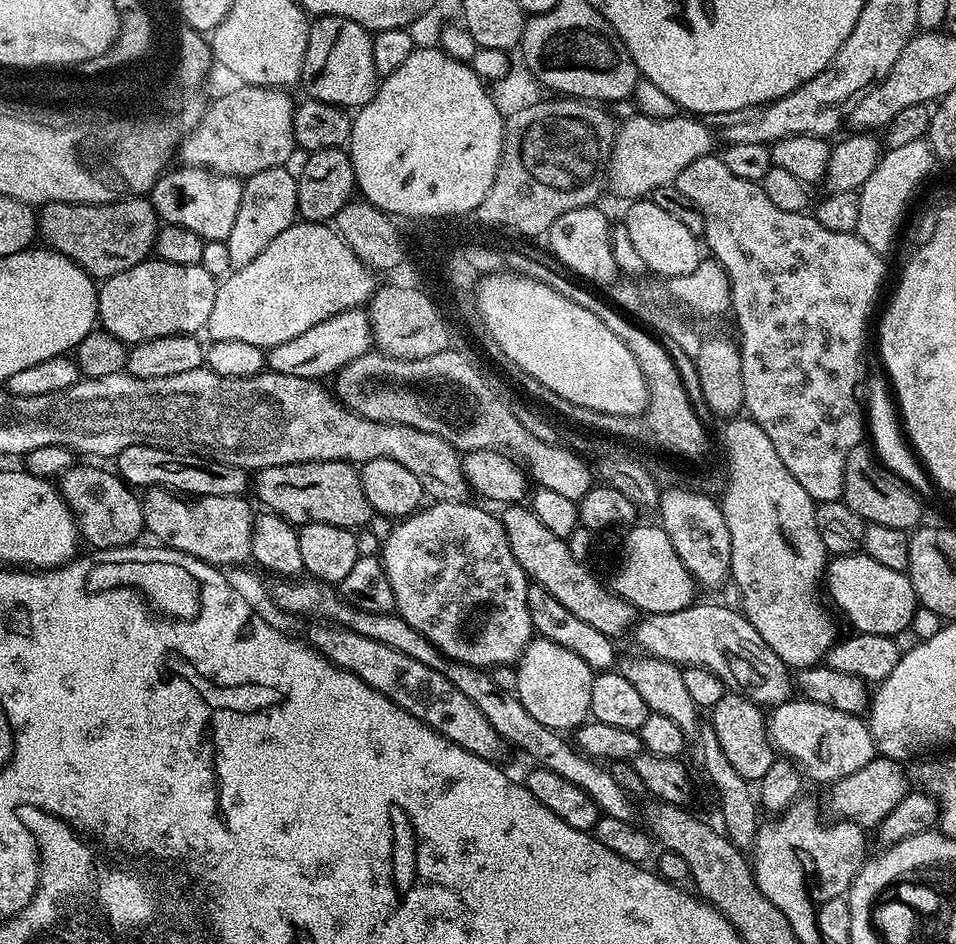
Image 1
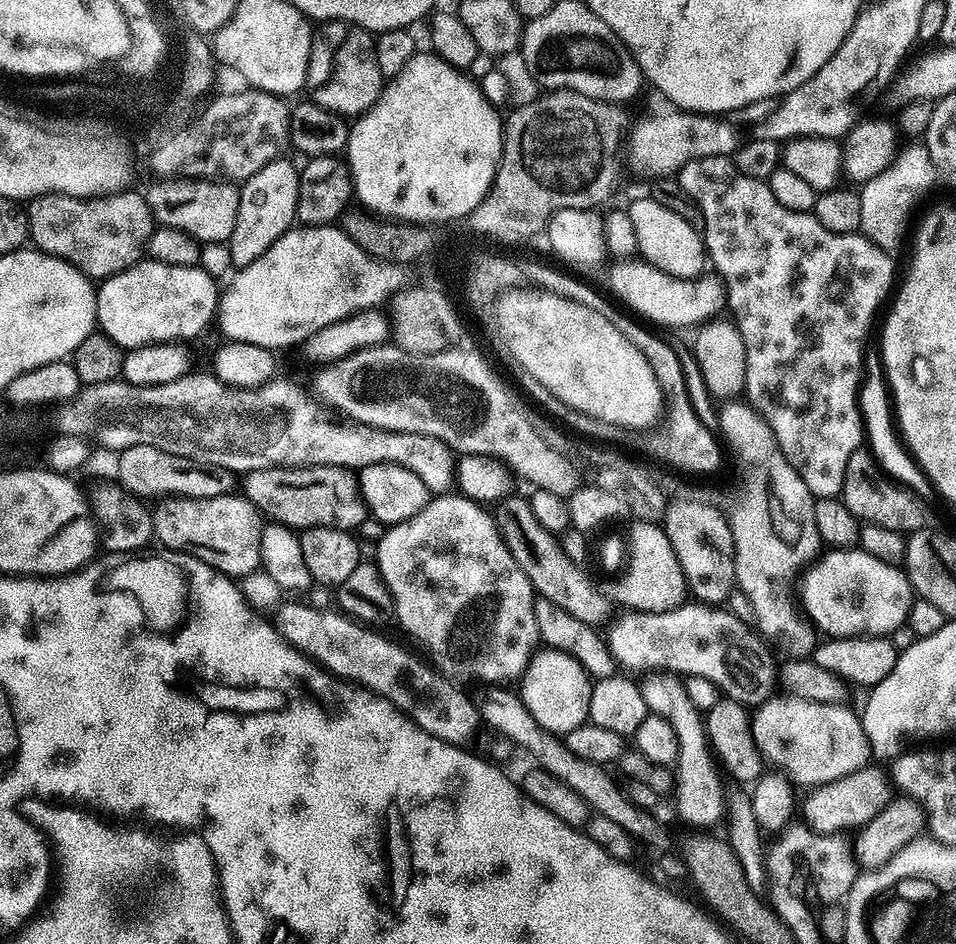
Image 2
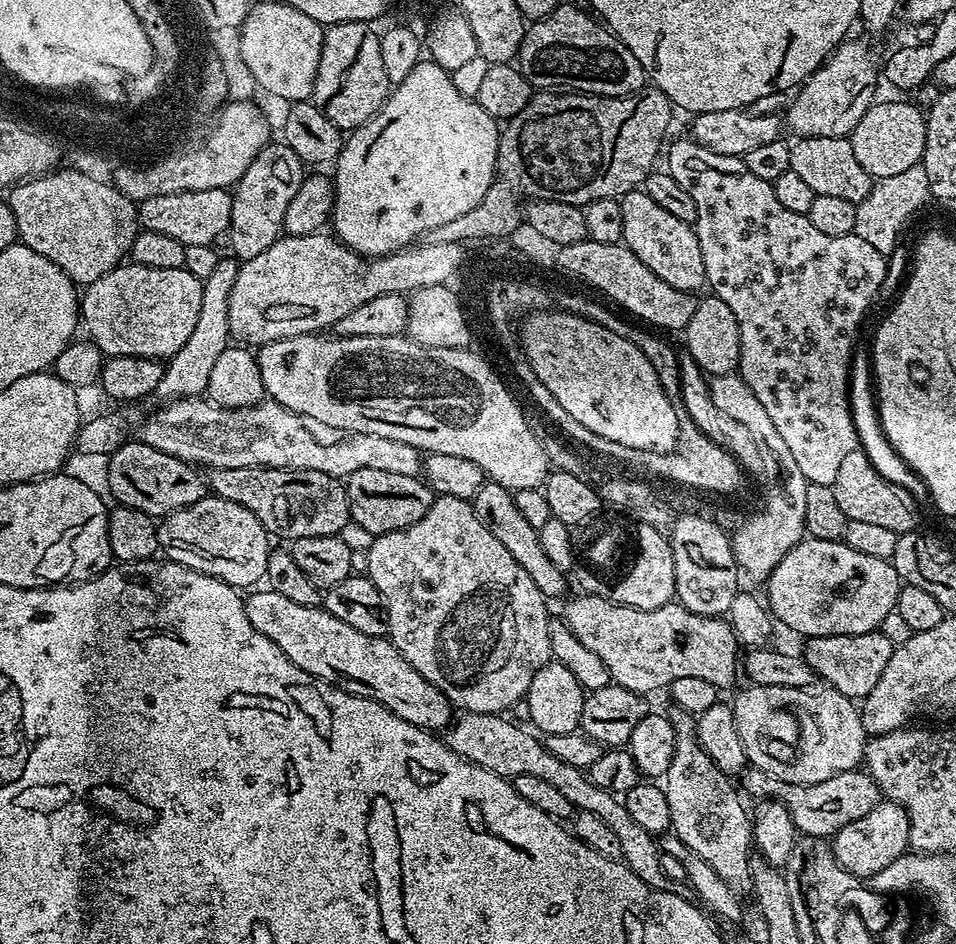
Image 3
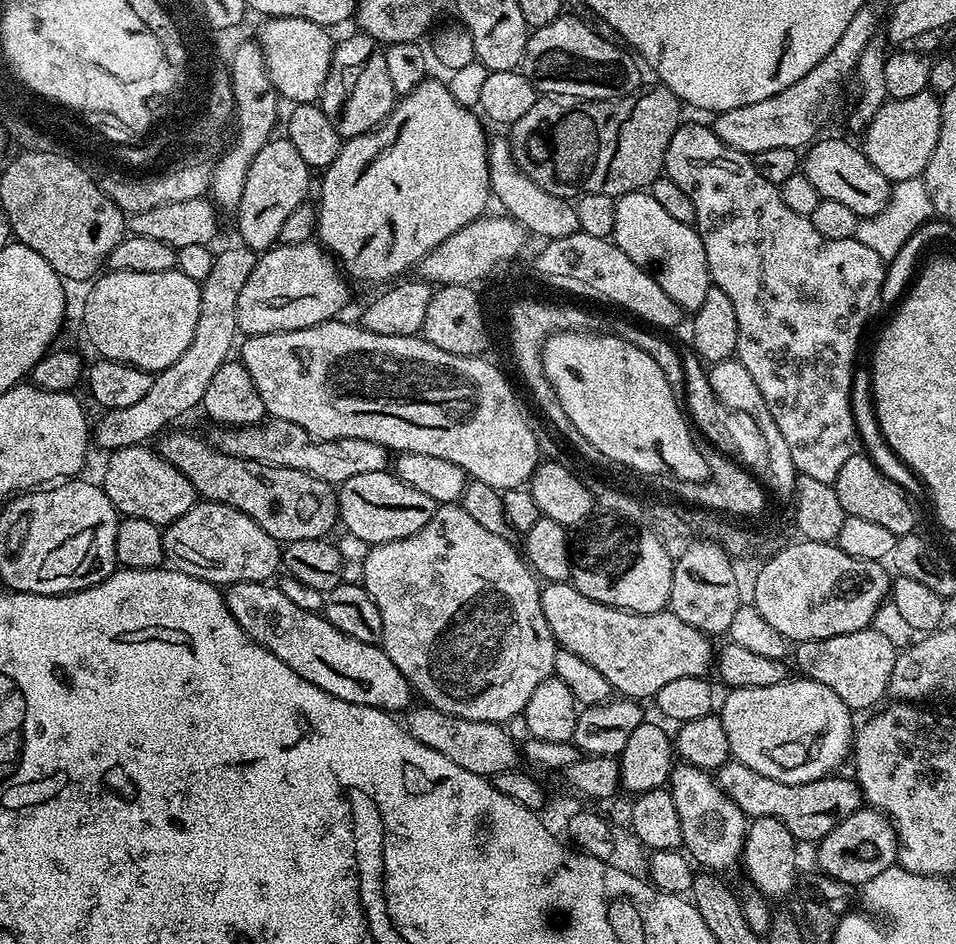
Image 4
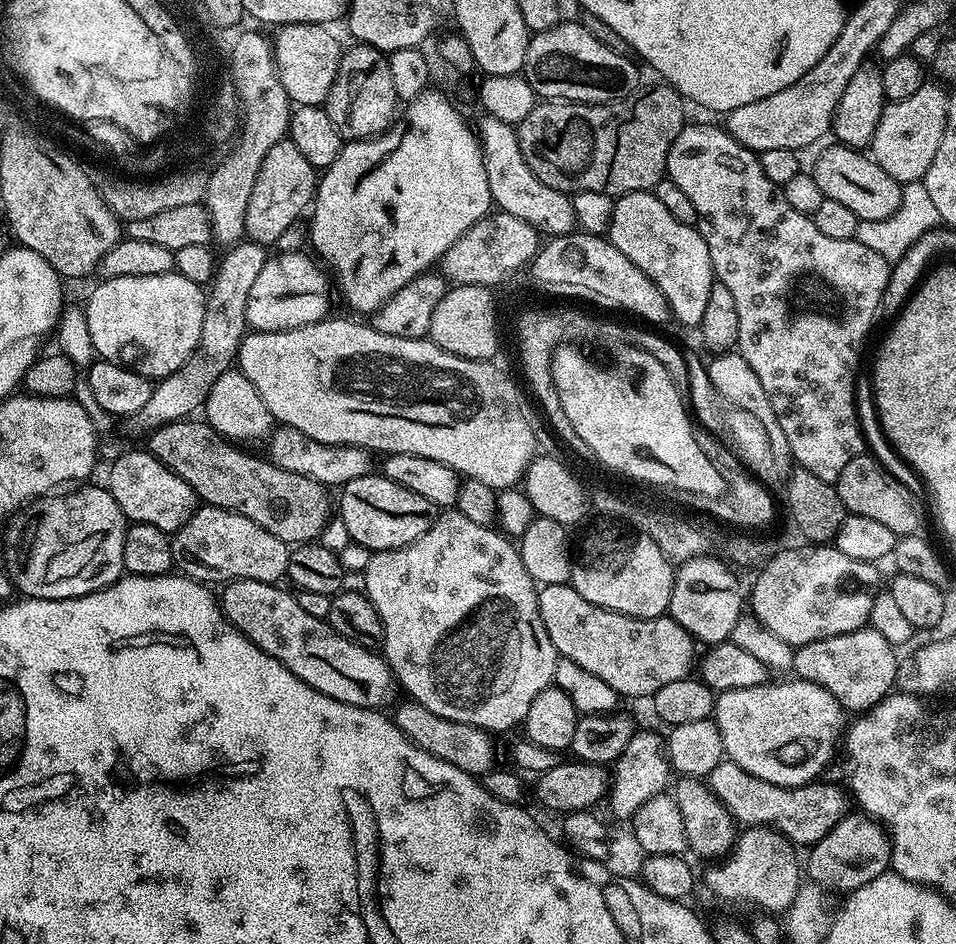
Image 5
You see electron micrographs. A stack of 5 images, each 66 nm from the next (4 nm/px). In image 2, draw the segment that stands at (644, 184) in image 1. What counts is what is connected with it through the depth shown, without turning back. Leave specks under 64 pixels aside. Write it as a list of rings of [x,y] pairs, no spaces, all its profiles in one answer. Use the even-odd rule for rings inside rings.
[[[668,110],[661,116],[644,120],[630,134],[630,152],[636,160],[648,167],[649,177],[668,178],[679,173],[680,168],[690,160],[707,156],[731,157],[742,143],[740,132],[731,124],[731,119],[720,114]]]

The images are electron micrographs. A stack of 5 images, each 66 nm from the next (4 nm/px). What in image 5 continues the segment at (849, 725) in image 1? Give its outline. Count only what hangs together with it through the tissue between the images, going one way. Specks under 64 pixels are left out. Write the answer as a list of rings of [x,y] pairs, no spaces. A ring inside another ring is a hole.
[[[792,678],[790,682],[760,684],[758,687],[743,687],[742,690],[726,690],[716,698],[714,719],[722,734],[725,757],[771,785],[795,788],[813,783],[838,746],[844,721],[844,709],[828,690],[817,683]]]

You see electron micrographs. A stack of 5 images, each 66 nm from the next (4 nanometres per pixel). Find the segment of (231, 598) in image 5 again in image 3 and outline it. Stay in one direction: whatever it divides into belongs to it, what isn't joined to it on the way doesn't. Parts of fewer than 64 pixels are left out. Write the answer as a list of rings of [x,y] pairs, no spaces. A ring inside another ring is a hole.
[[[260,590],[249,591],[244,602],[250,626],[254,626],[258,634],[266,634],[266,638],[270,638],[270,642],[274,642],[274,646],[294,662],[294,666],[336,688],[345,687],[345,676],[349,685],[357,684],[352,686],[386,706],[386,710],[398,714],[398,718],[419,728],[443,730],[452,723],[454,709],[446,694],[436,686],[430,686],[430,682],[426,682],[426,678],[422,678],[422,674],[402,658],[391,640],[362,634],[362,630],[346,626],[346,622],[334,618],[334,614],[324,611],[323,607],[298,606],[298,602],[290,602],[290,598],[282,598],[282,594],[277,592],[256,591]]]

